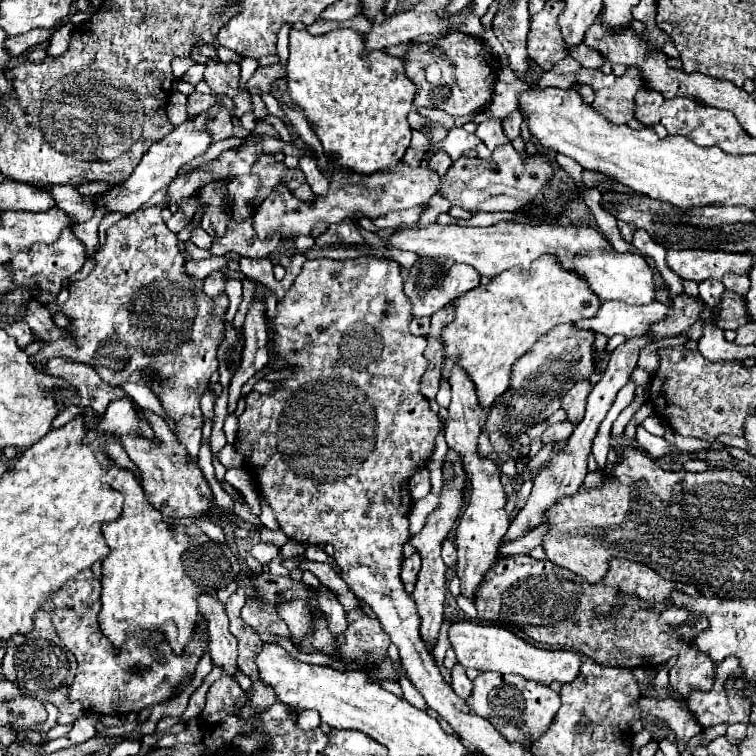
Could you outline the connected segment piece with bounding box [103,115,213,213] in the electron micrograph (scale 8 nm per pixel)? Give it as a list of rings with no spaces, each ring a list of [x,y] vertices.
[[[205,115],[197,117],[195,121],[185,121],[179,127],[175,127],[167,137],[163,137],[161,141],[151,145],[151,149],[143,155],[143,161],[135,167],[135,171],[127,179],[127,183],[123,187],[115,187],[115,189],[103,193],[103,201],[105,201],[107,211],[123,211],[123,213],[137,211],[149,197],[153,197],[153,193],[157,189],[165,187],[171,179],[175,179],[181,165],[185,165],[191,159],[195,159],[197,155],[205,153],[213,143],[211,135],[207,135],[207,131],[205,131],[205,121],[207,121]]]

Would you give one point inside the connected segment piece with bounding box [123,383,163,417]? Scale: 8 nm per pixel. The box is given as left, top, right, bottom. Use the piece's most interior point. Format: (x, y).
(141, 395)

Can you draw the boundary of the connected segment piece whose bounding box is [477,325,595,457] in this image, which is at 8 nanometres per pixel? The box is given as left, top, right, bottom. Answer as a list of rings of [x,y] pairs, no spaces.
[[[557,325],[515,361],[511,369],[509,389],[489,407],[487,421],[477,441],[479,457],[489,457],[491,453],[507,455],[509,451],[513,451],[509,439],[517,439],[533,425],[551,417],[561,407],[563,395],[575,383],[589,379],[595,373],[595,359],[591,355],[593,339],[595,335],[573,329],[573,325]]]

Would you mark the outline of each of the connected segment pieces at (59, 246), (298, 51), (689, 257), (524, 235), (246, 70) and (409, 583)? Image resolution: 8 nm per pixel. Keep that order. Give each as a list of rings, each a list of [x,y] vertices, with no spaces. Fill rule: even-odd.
[[[63,233],[59,235],[59,239],[53,245],[45,245],[45,243],[37,243],[31,245],[25,251],[19,251],[15,257],[11,257],[5,267],[9,267],[13,271],[13,283],[23,287],[37,287],[39,291],[33,293],[33,297],[41,303],[41,305],[51,305],[53,299],[57,297],[57,293],[61,291],[61,283],[63,279],[71,277],[73,273],[77,273],[85,263],[85,247],[81,245],[81,241],[73,235],[73,233]]]
[[[291,29],[285,77],[291,101],[303,111],[311,129],[319,137],[325,155],[335,167],[371,175],[375,171],[391,171],[401,161],[411,141],[407,115],[413,109],[415,95],[415,85],[403,73],[403,59],[387,55],[385,51],[363,53],[363,41],[359,41],[359,33],[353,29],[337,29],[319,37],[309,35],[305,29]]]
[[[703,249],[689,251],[667,251],[665,257],[671,271],[675,271],[681,279],[705,281],[705,279],[721,279],[725,273],[743,275],[751,269],[753,259],[743,253],[715,253]]]
[[[499,221],[491,227],[461,227],[433,223],[425,229],[397,231],[391,245],[403,251],[413,251],[423,259],[453,259],[473,265],[479,275],[495,277],[511,267],[529,267],[541,255],[555,255],[559,265],[577,273],[599,299],[617,299],[631,305],[647,305],[655,301],[653,271],[643,257],[631,253],[617,253],[607,239],[593,227],[557,227],[551,223],[527,225],[513,221]]]
[[[244,57],[240,61],[240,85],[243,85],[243,89],[245,89],[245,83],[247,83],[247,79],[251,79],[251,75],[255,73],[255,69],[259,67],[259,63],[255,61],[255,59],[250,57]]]
[[[413,553],[409,559],[403,561],[403,567],[401,567],[401,581],[405,585],[405,591],[411,593],[411,589],[415,587],[415,577],[421,569],[421,557],[419,553]]]

